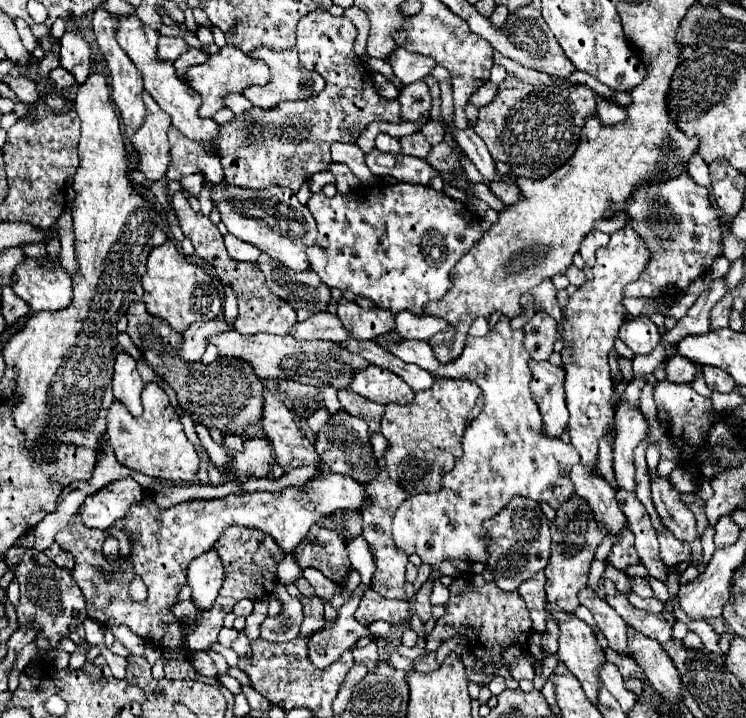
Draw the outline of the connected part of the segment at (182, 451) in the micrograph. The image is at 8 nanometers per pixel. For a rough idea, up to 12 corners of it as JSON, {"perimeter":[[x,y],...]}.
{"perimeter":[[142,392],[144,412],[108,410],[116,460],[156,480],[190,484],[198,454],[168,394]]}

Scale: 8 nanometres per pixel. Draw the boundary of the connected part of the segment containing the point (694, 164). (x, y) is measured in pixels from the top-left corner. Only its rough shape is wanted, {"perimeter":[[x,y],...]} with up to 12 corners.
{"perimeter":[[698,154],[690,156],[686,172],[696,184],[710,188],[708,166]]}

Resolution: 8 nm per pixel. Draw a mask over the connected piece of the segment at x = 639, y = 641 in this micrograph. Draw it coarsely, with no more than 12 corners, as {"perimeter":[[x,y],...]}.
{"perimeter":[[628,626],[628,648],[666,700],[682,700],[680,674],[656,640]]}

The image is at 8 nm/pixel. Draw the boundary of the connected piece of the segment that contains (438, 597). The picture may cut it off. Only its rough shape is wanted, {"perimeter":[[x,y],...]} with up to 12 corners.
{"perimeter":[[434,581],[430,602],[433,606],[448,603],[448,588]]}

